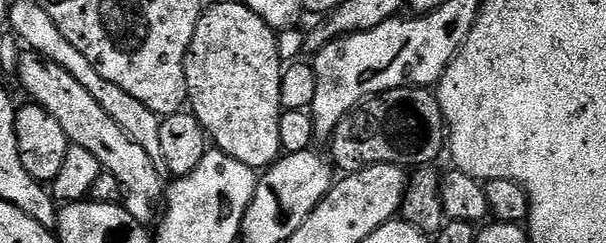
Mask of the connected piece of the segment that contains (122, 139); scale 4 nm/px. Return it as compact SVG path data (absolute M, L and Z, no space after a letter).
M26 50L21 56L16 74L21 77L21 83L29 94L28 98L38 107L45 107L47 113L51 113L51 117L55 117L55 121L63 125L63 133L67 133L70 144L95 153L102 168L111 172L128 194L129 191L133 194L123 203L131 217L135 217L135 221L140 223L152 224L158 218L159 204L167 187L164 182L161 184L163 173L155 169L155 161L151 161L147 149L135 145L135 141L131 141L131 137L127 137L127 133L119 129L117 122L107 117L103 105L99 105L99 101L95 101L95 97L91 97L91 93L87 93L87 89L83 89L83 85L79 85L75 77L71 77L71 73L55 65L55 61L44 59L35 51Z

